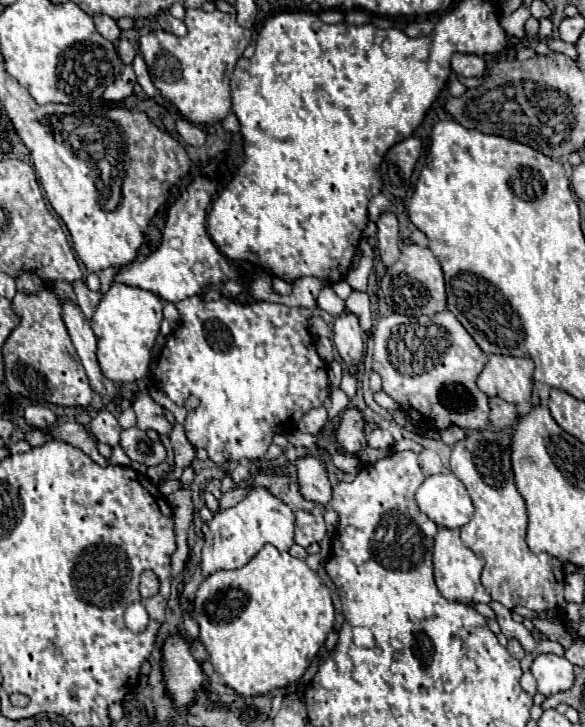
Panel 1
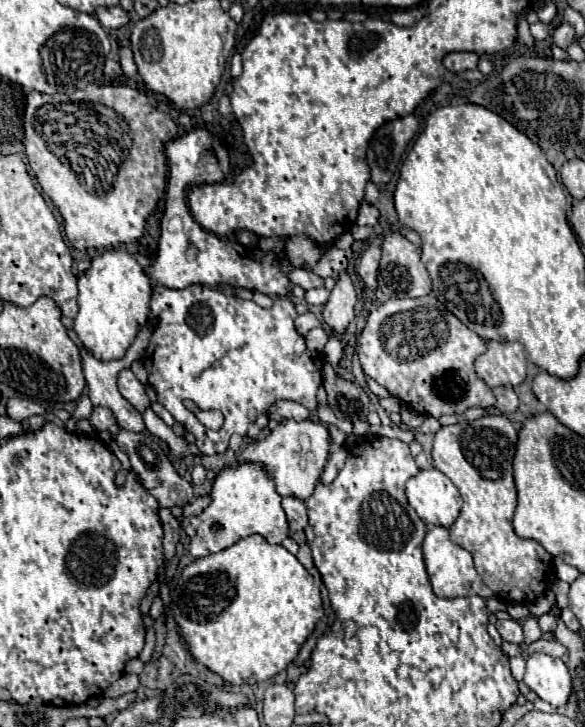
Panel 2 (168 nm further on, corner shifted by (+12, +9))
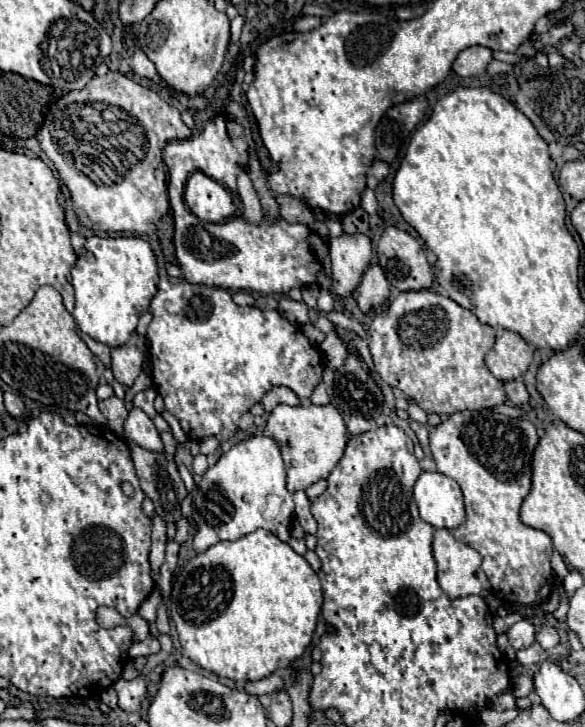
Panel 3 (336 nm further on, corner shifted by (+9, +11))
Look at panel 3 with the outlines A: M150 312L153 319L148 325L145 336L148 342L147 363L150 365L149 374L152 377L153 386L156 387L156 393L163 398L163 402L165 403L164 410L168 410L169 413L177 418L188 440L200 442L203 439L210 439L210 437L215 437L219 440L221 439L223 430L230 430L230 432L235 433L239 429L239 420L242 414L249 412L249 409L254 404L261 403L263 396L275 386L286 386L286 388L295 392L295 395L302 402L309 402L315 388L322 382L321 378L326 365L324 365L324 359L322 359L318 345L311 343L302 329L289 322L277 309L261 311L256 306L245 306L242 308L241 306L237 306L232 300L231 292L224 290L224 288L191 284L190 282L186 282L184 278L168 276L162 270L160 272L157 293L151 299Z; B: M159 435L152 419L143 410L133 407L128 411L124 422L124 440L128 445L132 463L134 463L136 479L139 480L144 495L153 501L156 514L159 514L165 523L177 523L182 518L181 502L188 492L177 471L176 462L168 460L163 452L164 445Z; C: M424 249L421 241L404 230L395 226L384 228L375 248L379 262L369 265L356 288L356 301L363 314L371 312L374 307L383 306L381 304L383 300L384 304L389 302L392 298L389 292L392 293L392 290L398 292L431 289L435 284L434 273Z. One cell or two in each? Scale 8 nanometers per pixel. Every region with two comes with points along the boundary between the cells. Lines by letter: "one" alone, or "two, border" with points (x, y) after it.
A: one
B: two, border (125, 440), (127, 438), (130, 439), (146, 449), (162, 451)
C: two, border (378, 262), (384, 276), (391, 290)

